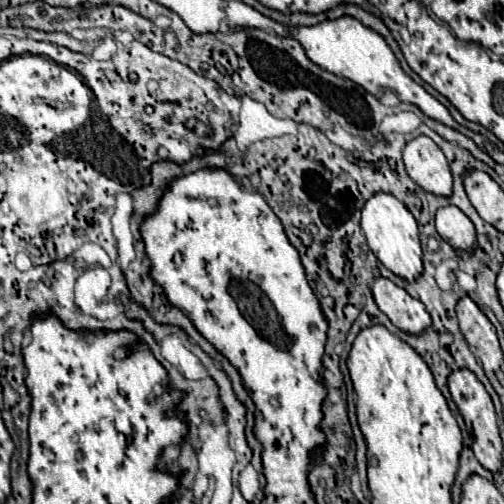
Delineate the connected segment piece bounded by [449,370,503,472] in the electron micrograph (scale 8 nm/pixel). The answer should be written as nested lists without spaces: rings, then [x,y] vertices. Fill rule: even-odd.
[[[455,370],[455,374],[451,374],[449,378],[449,392],[453,396],[453,402],[457,404],[465,426],[469,428],[469,434],[473,438],[473,452],[477,456],[477,460],[483,464],[483,468],[497,472],[501,468],[501,452],[503,452],[503,444],[499,438],[499,428],[497,428],[497,416],[495,416],[495,408],[493,408],[493,400],[489,396],[489,392],[485,390],[485,386],[475,378],[475,374],[471,374],[471,370]]]

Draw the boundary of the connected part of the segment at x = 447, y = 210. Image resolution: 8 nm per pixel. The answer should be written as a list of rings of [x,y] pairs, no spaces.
[[[457,206],[439,208],[435,214],[435,226],[439,236],[455,250],[469,252],[475,248],[475,226]]]

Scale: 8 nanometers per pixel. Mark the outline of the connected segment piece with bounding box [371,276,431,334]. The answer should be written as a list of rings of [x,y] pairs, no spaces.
[[[375,278],[371,286],[377,308],[401,330],[417,334],[431,326],[431,316],[423,302],[413,298],[407,290],[393,284],[389,278]]]

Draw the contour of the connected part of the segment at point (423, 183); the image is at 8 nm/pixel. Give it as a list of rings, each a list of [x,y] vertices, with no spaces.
[[[417,136],[405,144],[403,162],[413,178],[423,190],[447,196],[451,194],[451,172],[445,154],[429,136]]]

